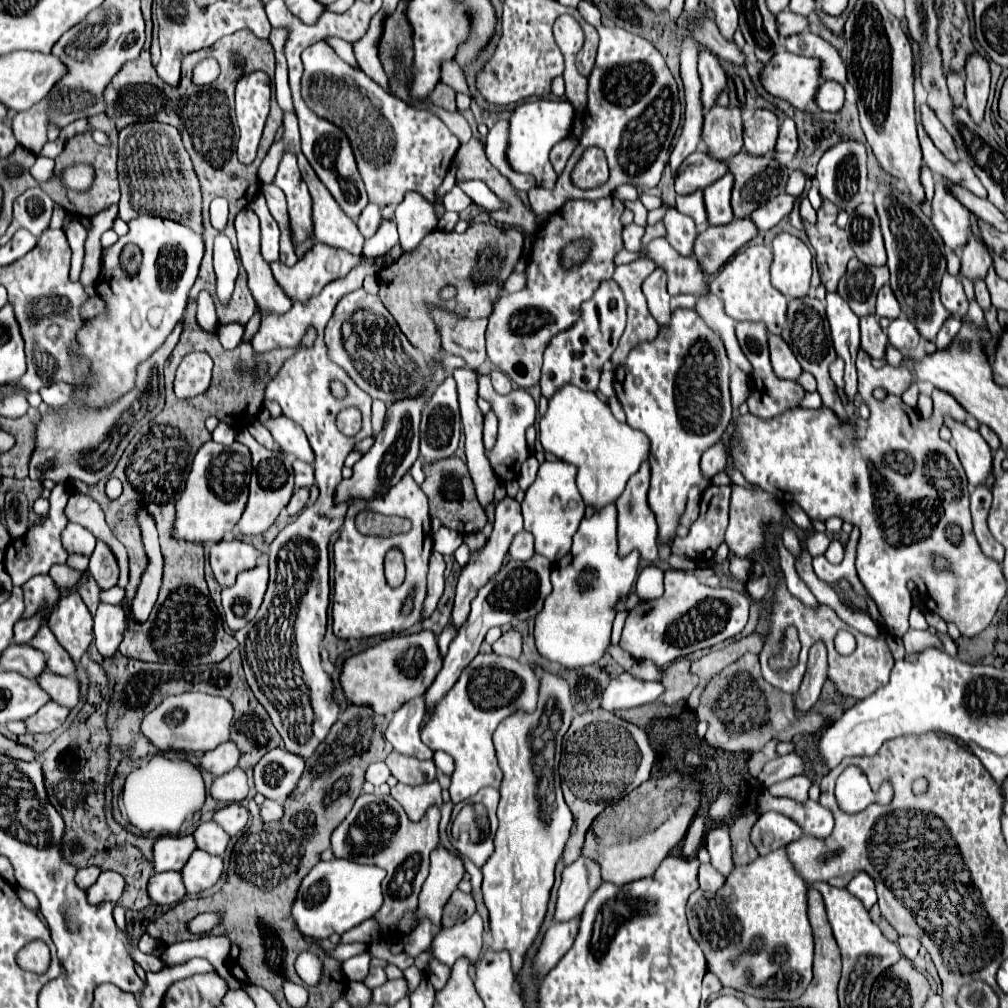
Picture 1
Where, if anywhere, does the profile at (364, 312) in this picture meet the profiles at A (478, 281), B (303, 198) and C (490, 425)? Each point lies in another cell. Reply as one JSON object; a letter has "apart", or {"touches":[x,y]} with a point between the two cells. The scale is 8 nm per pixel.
{"A":{"touches":[401,329]},"B":"apart","C":"apart"}

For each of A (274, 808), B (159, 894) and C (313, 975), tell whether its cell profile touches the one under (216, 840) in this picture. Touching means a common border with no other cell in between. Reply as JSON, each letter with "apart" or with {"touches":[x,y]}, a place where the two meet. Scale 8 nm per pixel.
{"A":"apart","B":"apart","C":"apart"}

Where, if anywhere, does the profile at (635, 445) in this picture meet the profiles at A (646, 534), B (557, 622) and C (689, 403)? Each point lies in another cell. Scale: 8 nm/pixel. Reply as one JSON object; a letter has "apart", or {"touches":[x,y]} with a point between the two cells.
{"A":{"touches":[629,478]},"B":{"touches":[604,505]},"C":{"touches":[644,434]}}

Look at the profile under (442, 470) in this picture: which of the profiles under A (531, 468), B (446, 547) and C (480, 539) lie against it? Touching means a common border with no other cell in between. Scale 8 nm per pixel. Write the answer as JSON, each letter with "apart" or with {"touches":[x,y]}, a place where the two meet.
{"A":"apart","B":{"touches":[452,529]},"C":{"touches":[472,532]}}

